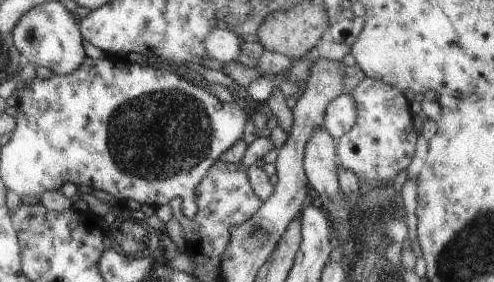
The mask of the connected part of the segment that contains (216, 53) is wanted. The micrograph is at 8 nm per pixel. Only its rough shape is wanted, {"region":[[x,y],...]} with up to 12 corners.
{"region":[[214,28],[203,39],[207,58],[234,61],[244,38]]}

